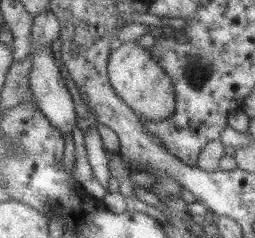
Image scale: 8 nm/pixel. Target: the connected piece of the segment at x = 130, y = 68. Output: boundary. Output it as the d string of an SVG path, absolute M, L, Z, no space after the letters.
M136 41L123 42L123 45L110 53L107 72L109 82L114 86L118 96L135 110L135 114L140 118L158 122L175 114L176 94L173 80L153 58L150 48L143 48Z

